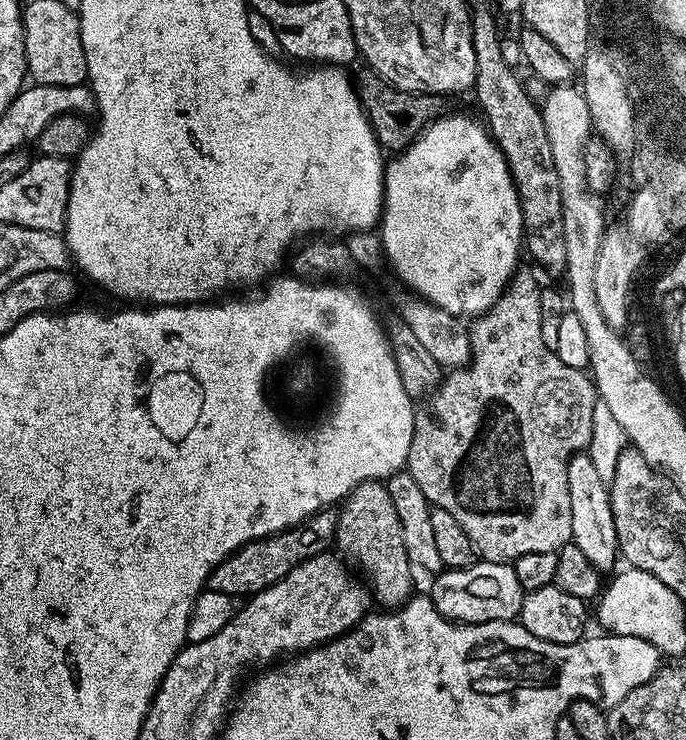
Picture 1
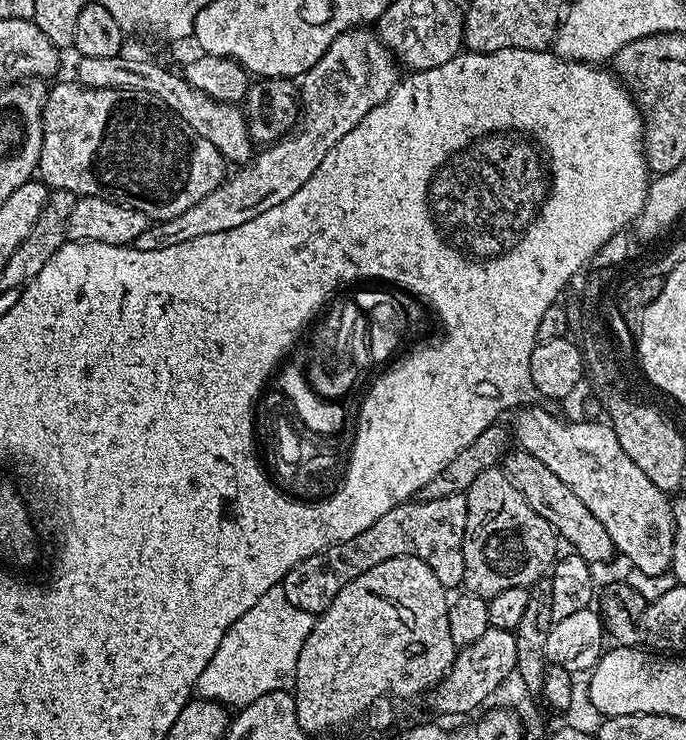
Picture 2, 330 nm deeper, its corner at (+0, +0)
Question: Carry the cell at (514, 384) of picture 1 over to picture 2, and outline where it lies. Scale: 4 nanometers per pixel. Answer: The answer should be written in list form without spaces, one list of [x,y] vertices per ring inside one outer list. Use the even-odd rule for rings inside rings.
[[[499,467],[486,469],[466,491],[468,513],[464,535],[466,574],[463,587],[473,596],[491,598],[502,590],[528,588],[558,559],[558,533],[522,498]]]

